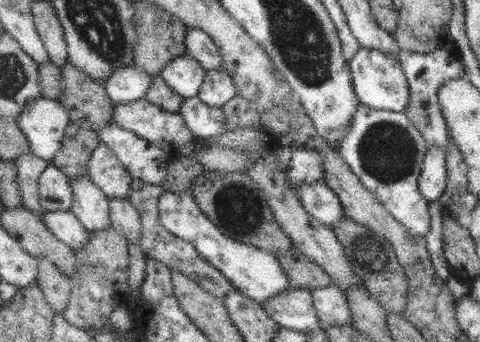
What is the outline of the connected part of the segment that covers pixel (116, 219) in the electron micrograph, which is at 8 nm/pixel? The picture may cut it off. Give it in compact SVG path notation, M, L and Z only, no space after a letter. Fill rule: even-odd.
M109 198L108 215L111 227L120 233L129 245L140 243L140 232L142 232L140 215L126 198Z

